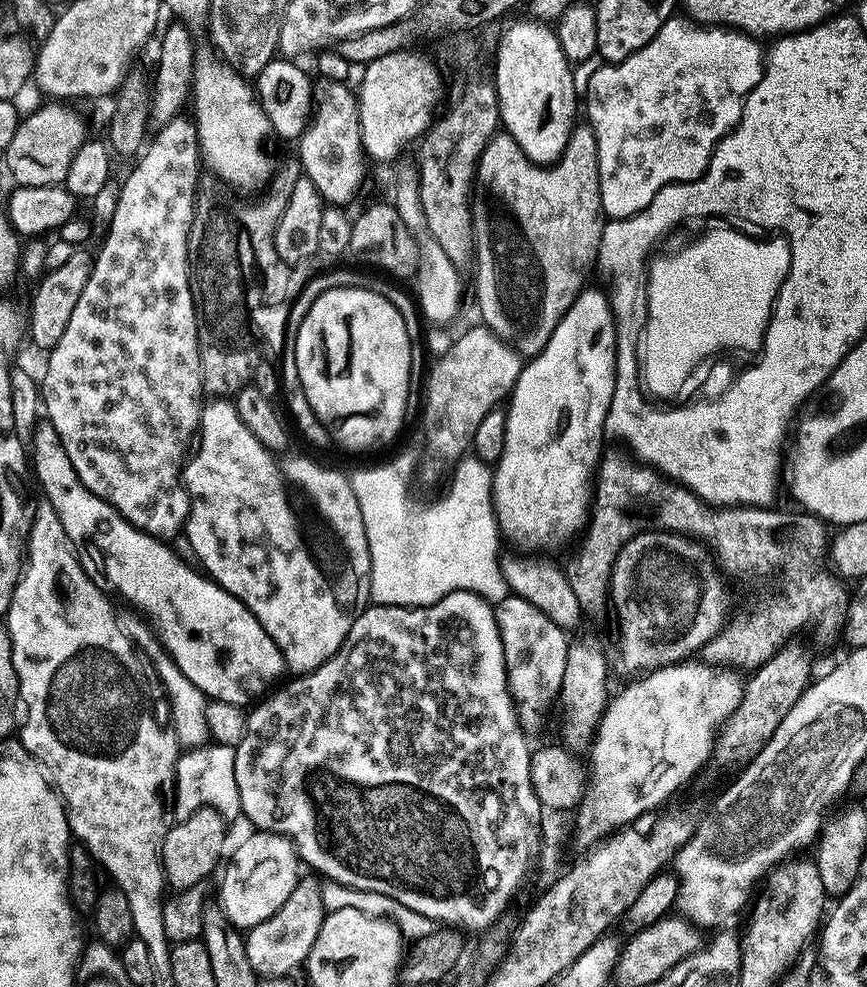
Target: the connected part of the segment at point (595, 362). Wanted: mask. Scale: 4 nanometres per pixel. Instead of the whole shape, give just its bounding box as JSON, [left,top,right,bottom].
[492,290,616,554]

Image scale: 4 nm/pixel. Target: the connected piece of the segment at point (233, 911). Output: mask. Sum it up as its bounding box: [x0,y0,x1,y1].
[218,830,302,930]

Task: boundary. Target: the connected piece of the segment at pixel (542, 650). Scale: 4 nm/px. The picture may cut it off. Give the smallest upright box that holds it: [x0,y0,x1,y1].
[494,594,569,734]

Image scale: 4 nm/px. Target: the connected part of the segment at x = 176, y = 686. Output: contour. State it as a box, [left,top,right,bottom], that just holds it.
[116,610,210,750]

